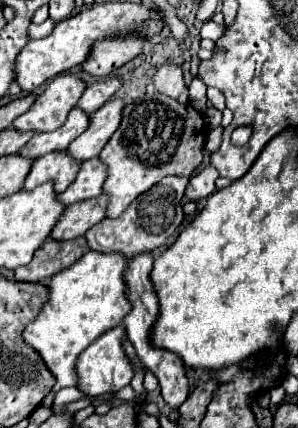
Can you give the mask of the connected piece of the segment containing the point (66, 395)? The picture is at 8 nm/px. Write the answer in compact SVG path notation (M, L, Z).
M65 387L55 394L53 408L55 410L60 410L64 404L83 398L85 398L85 396L80 390L78 390L78 388Z

